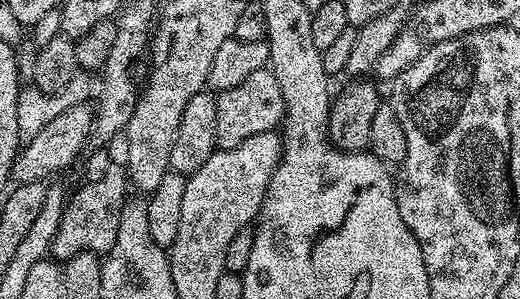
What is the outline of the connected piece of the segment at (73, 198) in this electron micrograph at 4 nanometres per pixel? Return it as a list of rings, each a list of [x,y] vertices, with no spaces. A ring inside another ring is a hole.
[[[111,164],[108,172],[104,172],[104,176],[91,178],[83,183],[75,194],[69,195],[60,220],[60,228],[50,245],[50,254],[59,263],[66,262],[85,250],[105,256],[110,253],[112,244],[116,244],[116,228],[120,228],[120,212],[128,201],[127,171],[121,165]]]

